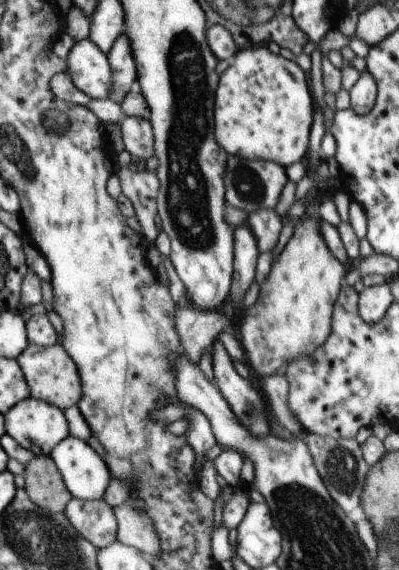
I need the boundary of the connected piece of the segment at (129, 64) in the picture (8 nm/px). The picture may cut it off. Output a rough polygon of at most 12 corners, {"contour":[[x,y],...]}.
{"contour":[[121,33],[107,53],[114,86],[108,99],[121,104],[136,88],[130,38]]}

